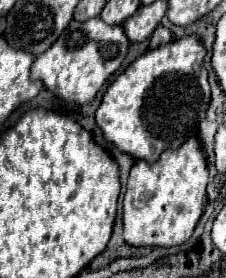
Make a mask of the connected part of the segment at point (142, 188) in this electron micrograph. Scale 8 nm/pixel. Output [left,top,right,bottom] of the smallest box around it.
[124,137,208,247]

